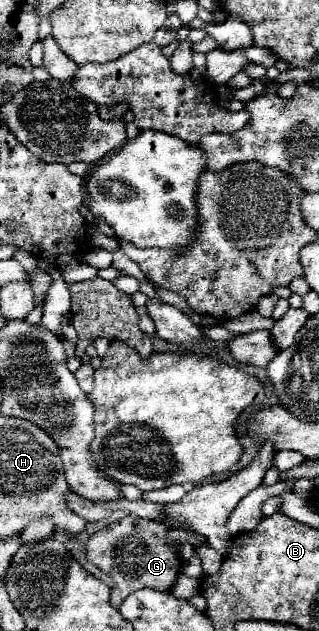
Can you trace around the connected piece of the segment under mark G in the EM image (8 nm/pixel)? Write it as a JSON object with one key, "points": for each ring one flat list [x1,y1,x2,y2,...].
{"points":[[126,515,124,519,96,531,86,543,86,557,90,563,100,567,104,573,112,575,114,589,110,603,120,607,120,603,140,589,170,591,182,569,182,559,178,543,168,543,168,527,158,521,148,521,136,515]]}

